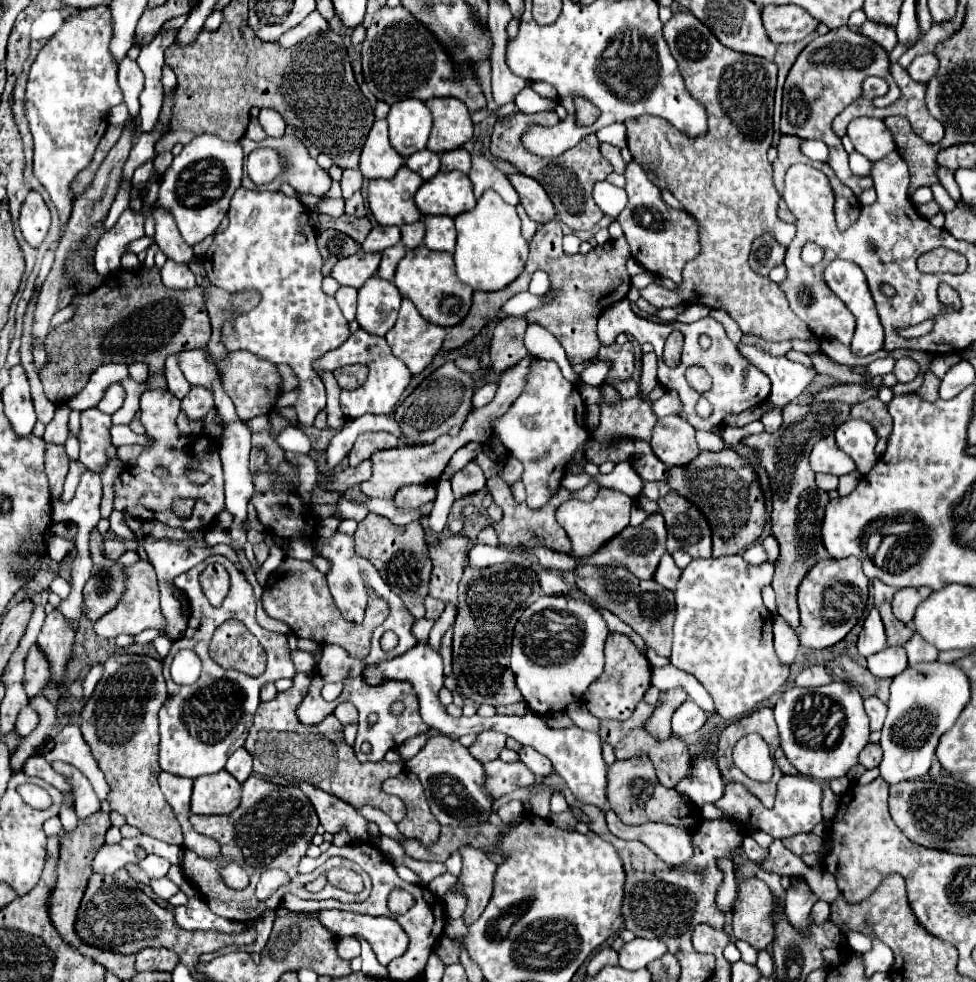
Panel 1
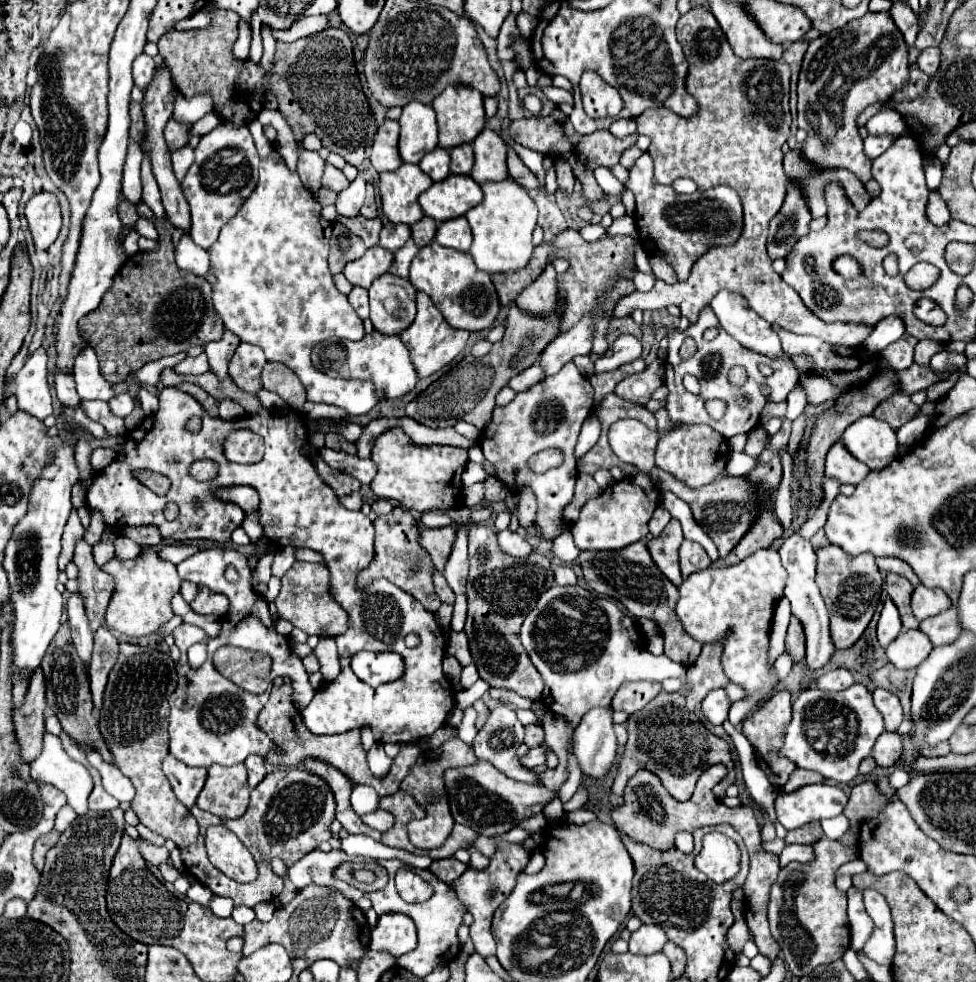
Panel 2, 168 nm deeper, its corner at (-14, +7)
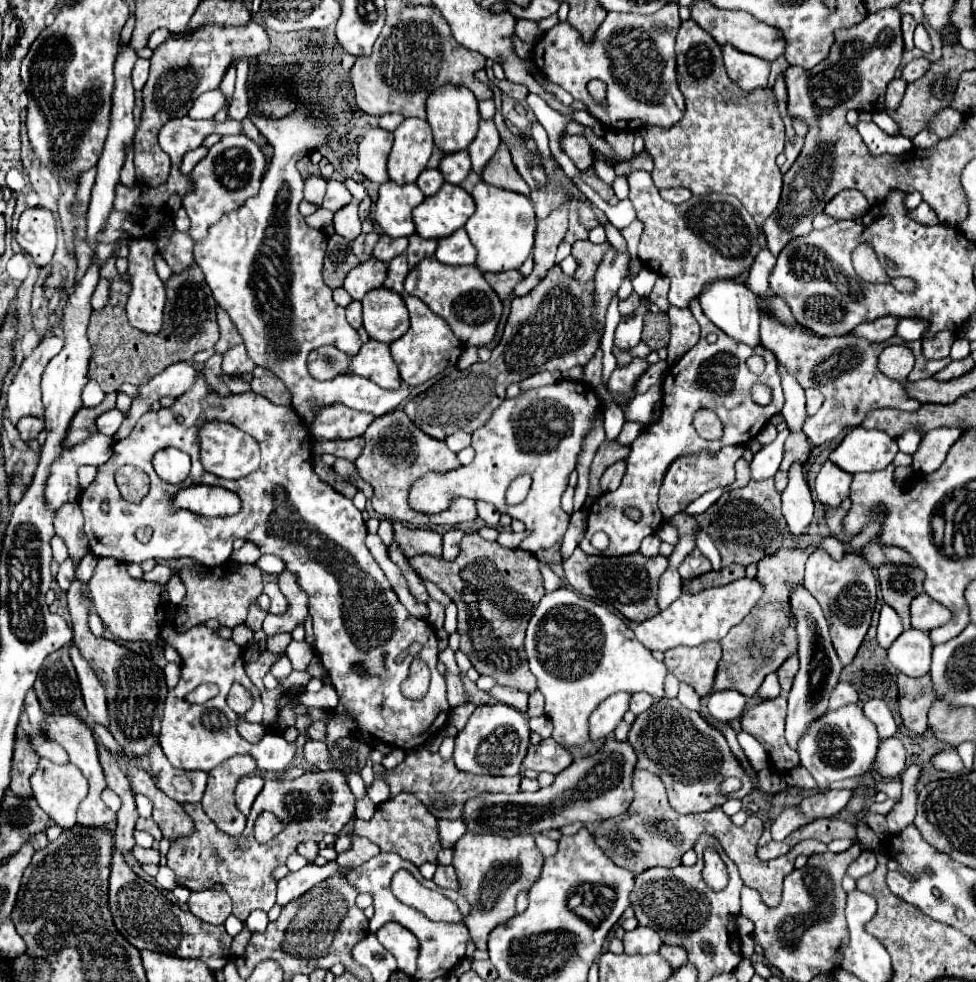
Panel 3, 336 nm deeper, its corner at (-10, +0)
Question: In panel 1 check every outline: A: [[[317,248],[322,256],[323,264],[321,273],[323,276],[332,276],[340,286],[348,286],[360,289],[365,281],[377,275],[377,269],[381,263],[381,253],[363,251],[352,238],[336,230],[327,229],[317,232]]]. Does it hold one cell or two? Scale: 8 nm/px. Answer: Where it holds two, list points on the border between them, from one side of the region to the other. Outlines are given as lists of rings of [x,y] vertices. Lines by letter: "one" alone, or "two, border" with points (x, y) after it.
A: two, border (360, 247), (353, 254), (338, 260), (330, 271), (331, 275)

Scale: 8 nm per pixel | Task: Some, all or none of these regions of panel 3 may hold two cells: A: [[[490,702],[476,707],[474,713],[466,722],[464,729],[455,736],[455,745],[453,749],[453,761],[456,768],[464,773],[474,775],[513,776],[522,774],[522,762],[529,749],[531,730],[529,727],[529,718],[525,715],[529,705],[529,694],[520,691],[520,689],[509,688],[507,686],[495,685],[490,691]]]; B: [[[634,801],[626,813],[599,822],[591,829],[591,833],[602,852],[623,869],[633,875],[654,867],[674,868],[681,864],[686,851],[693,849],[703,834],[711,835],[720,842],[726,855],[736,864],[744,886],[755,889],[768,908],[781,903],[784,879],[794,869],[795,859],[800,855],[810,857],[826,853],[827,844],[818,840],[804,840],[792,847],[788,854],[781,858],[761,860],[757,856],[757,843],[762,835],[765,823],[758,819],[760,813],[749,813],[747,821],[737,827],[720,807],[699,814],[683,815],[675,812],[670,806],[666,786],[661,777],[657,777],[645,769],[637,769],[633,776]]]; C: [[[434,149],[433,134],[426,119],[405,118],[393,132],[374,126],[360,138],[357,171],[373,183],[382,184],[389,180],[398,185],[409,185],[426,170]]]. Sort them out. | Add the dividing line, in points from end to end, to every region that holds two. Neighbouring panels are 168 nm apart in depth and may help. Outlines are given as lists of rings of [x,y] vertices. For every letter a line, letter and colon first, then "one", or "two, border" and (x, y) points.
A: two, border (492, 701), (510, 704), (524, 714)
B: one
C: two, border (393, 132), (392, 145), (386, 162), (387, 177), (389, 179)

